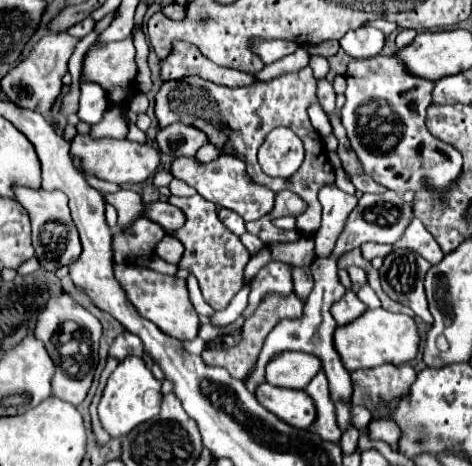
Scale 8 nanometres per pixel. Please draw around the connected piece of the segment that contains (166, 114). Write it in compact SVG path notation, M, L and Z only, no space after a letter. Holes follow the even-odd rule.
M304 66L298 72L280 74L278 78L272 78L268 82L254 82L250 86L242 88L228 88L220 84L212 84L208 80L202 80L200 76L186 76L180 80L164 82L156 94L156 118L160 128L166 128L170 124L186 124L194 126L196 130L204 132L208 142L214 144L224 156L242 156L246 162L246 170L250 178L258 184L268 184L274 192L280 190L292 190L300 198L308 202L308 210L296 218L296 228L302 234L314 234L320 228L320 202L318 202L318 190L334 180L334 168L328 160L328 152L324 148L324 140L314 130L308 118L308 106L316 102L316 78L312 76L312 68ZM278 126L290 128L306 148L306 158L302 166L292 174L290 178L272 178L262 172L256 154L262 146L268 132L272 132Z

